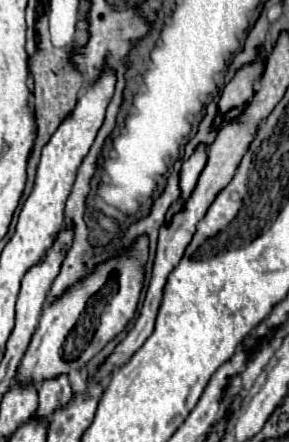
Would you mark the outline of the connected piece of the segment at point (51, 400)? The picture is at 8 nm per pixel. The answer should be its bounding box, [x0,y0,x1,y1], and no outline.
[36,375,72,419]

